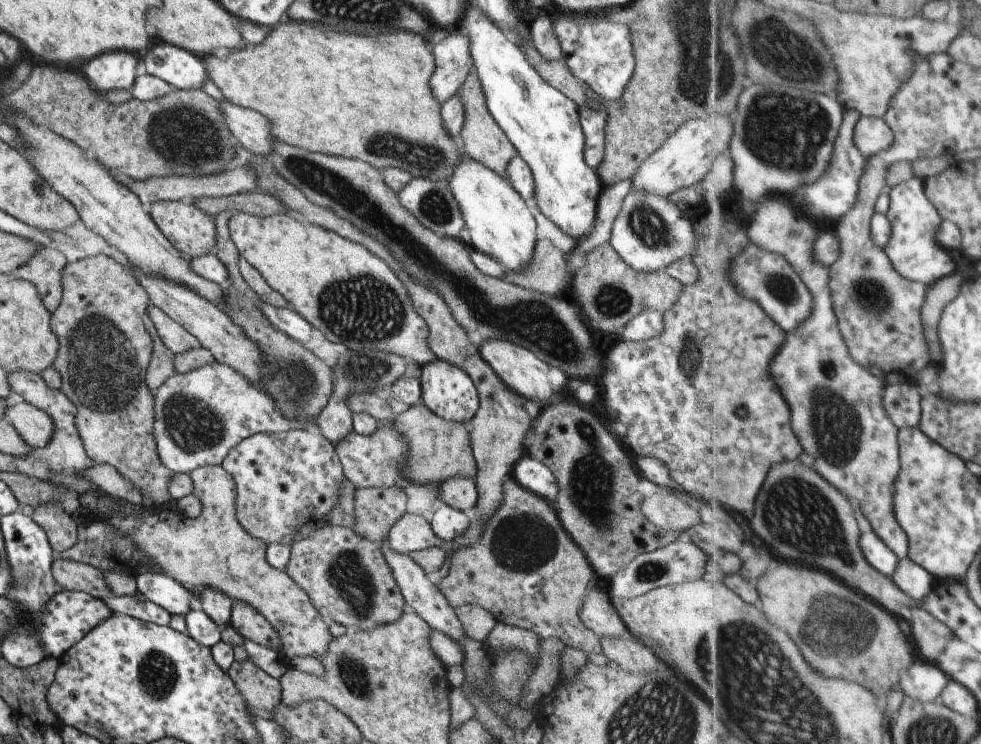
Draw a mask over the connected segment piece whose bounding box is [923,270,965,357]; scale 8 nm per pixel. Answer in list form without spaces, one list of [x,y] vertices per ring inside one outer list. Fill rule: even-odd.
[[[963,270],[938,280],[929,287],[928,299],[925,300],[923,321],[925,324],[925,336],[928,337],[929,348],[936,357],[941,351],[941,338],[939,338],[939,322],[945,312],[945,308],[959,296],[959,288],[963,286]]]

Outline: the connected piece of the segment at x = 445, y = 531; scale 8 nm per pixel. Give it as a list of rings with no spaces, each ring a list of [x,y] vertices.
[[[443,503],[430,520],[431,532],[441,542],[451,542],[467,530],[470,514]]]

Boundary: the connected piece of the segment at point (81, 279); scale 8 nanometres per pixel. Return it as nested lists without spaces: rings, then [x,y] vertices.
[[[97,254],[92,257],[84,257],[82,259],[76,260],[72,263],[67,263],[65,265],[64,271],[61,275],[61,300],[57,305],[57,308],[50,313],[49,317],[49,328],[51,332],[55,334],[57,338],[57,356],[52,362],[52,367],[55,368],[57,374],[61,376],[60,390],[73,402],[76,408],[76,418],[74,421],[77,434],[81,438],[81,444],[83,444],[83,450],[85,454],[94,462],[94,464],[106,463],[109,466],[113,466],[127,482],[130,482],[141,492],[141,505],[145,508],[158,508],[158,507],[168,507],[169,502],[173,499],[169,496],[167,492],[167,484],[169,480],[173,478],[174,472],[169,472],[167,468],[159,462],[157,456],[157,449],[155,446],[155,439],[153,438],[153,424],[154,424],[154,412],[153,412],[153,393],[147,390],[145,386],[144,376],[145,370],[149,364],[149,358],[152,352],[152,340],[149,333],[145,330],[141,316],[147,308],[147,304],[150,302],[148,299],[148,294],[143,290],[137,276],[127,268],[127,266],[122,265],[119,261],[115,261],[112,257],[106,256],[104,254]]]

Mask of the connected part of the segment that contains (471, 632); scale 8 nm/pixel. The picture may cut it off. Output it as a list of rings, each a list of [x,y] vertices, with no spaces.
[[[465,604],[455,607],[455,616],[465,632],[467,638],[473,638],[477,642],[485,641],[485,636],[489,634],[491,628],[496,623],[496,619],[485,608],[475,604]]]

